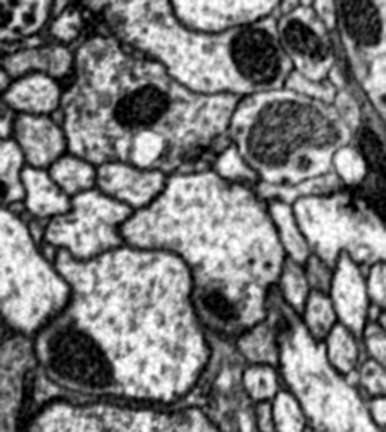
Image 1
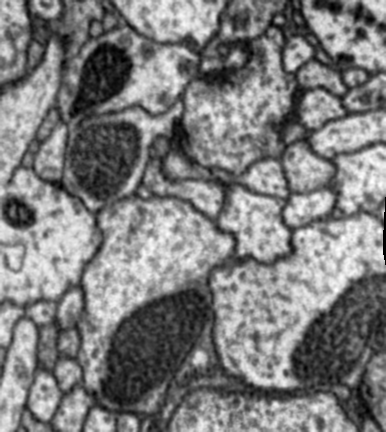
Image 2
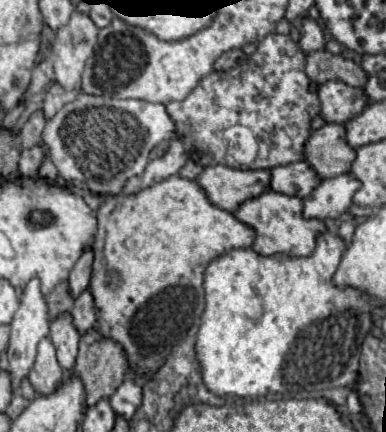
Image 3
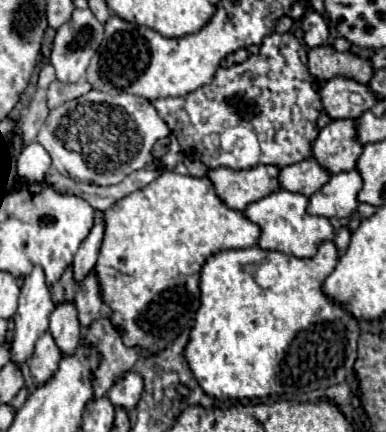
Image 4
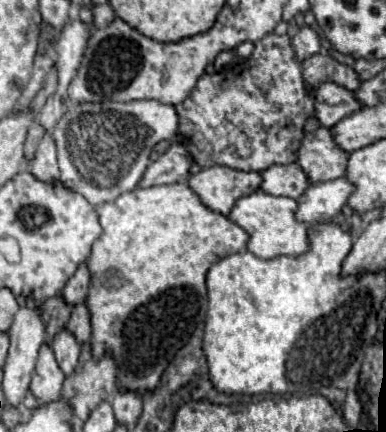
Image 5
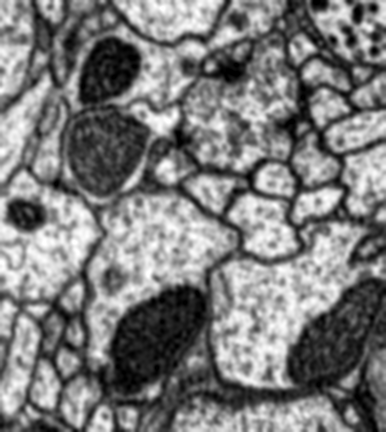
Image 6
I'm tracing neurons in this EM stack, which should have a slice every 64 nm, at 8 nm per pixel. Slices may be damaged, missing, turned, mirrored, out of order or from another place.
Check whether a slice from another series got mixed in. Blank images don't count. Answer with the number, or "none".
none

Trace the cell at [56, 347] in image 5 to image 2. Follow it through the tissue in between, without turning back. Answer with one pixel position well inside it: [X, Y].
[68, 372]

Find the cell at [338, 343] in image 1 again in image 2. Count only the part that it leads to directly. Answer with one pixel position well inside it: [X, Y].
[44, 398]

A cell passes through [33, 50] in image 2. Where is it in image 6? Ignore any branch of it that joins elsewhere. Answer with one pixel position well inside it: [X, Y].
[41, 58]

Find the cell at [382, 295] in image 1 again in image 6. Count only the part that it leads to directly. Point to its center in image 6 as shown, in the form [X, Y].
[0, 323]

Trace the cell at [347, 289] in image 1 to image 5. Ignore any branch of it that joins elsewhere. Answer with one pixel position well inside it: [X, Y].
[27, 336]

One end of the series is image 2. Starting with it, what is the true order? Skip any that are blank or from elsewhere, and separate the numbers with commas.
2, 6, 5, 3, 4, 1

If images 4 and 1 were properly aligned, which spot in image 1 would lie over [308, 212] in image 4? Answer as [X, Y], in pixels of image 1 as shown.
[77, 212]

